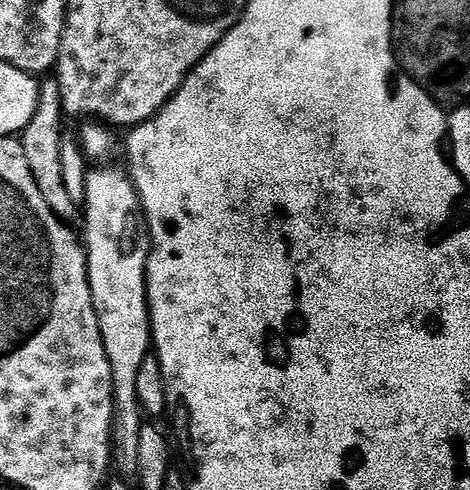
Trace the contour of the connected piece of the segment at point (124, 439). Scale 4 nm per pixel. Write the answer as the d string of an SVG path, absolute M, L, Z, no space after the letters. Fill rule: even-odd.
M95 166L87 173L87 181L85 182L85 190L83 191L83 199L81 201L81 216L83 212L83 232L82 239L85 241L85 251L87 253L87 281L91 287L91 297L93 298L93 306L95 313L99 319L99 329L101 330L101 338L105 346L105 354L109 358L109 366L113 374L113 386L115 387L115 415L113 417L113 460L119 463L119 468L127 474L134 471L134 461L136 458L136 440L140 437L141 430L145 427L145 417L143 409L139 406L137 398L137 370L141 370L141 366L149 359L149 353L152 351L151 343L151 315L147 309L147 254L149 251L149 237L145 231L145 220L141 215L141 205L139 202L139 194L135 191L135 185L131 183L130 175L126 171L123 172L119 168L99 168L103 166Z

